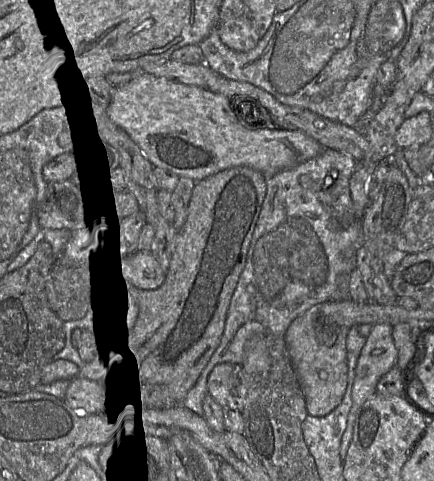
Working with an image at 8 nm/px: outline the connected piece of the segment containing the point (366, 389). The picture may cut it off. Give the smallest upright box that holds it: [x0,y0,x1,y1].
[340,323,398,461]

